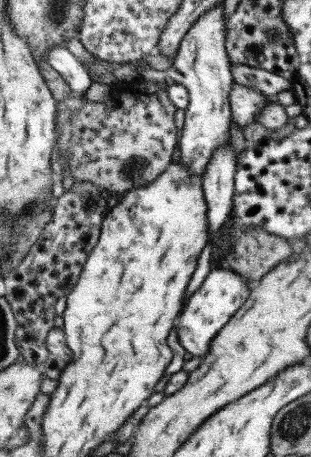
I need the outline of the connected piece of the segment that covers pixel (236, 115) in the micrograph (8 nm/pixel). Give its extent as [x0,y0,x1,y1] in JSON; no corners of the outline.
[228,83,268,127]

